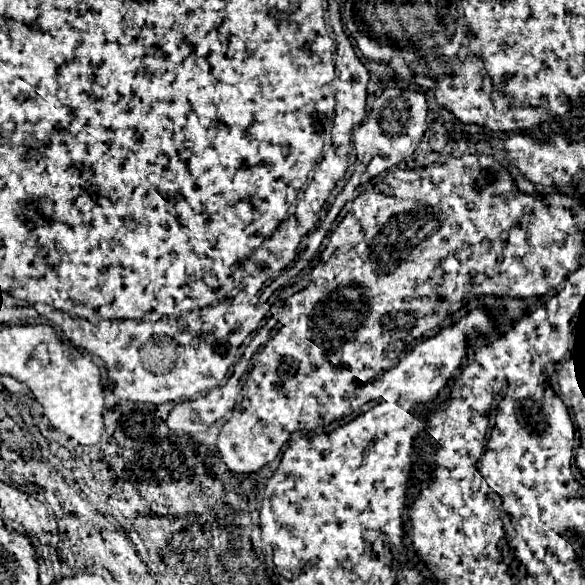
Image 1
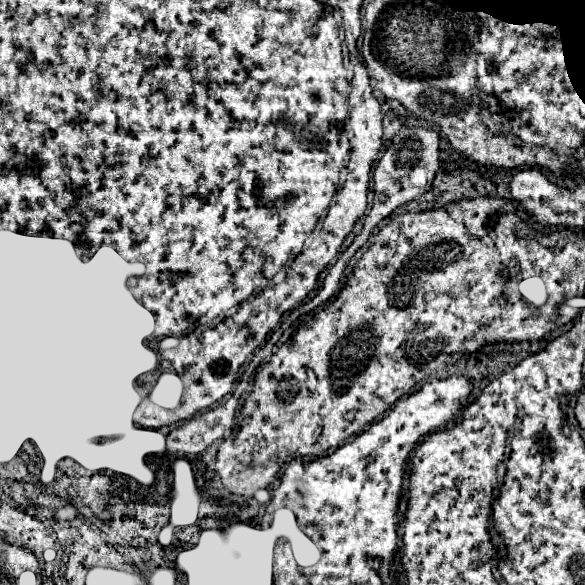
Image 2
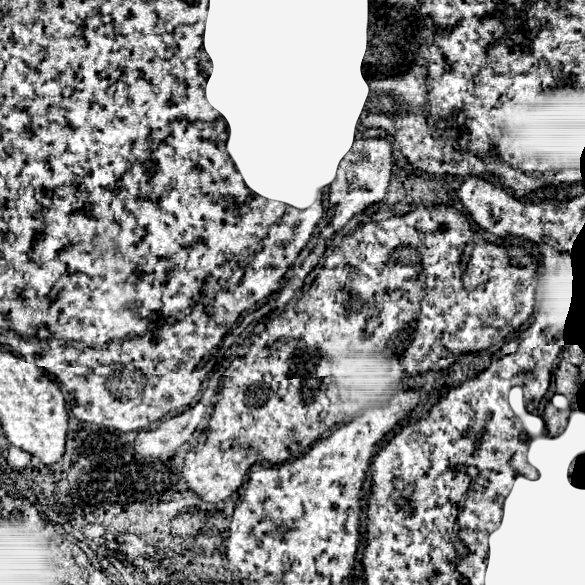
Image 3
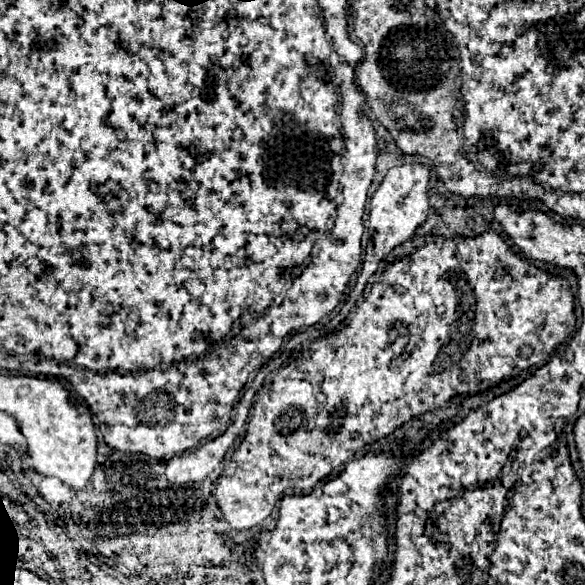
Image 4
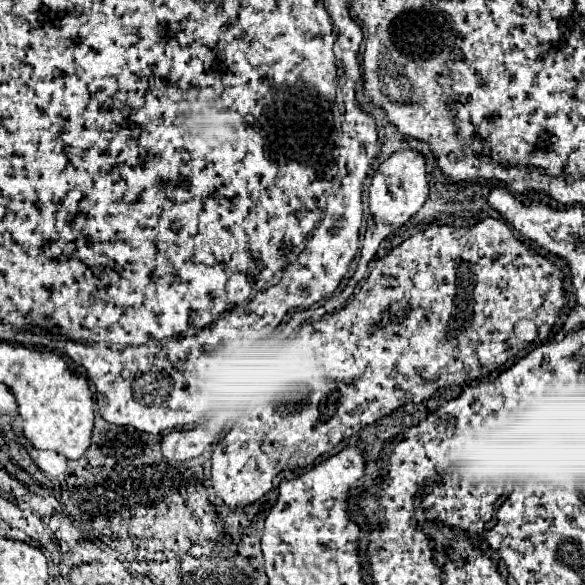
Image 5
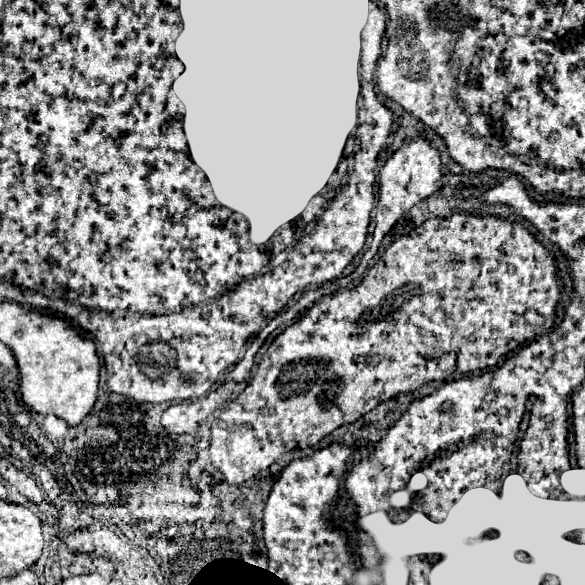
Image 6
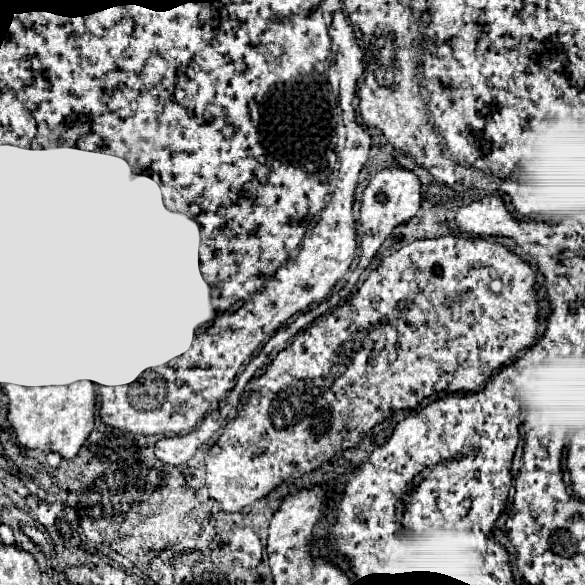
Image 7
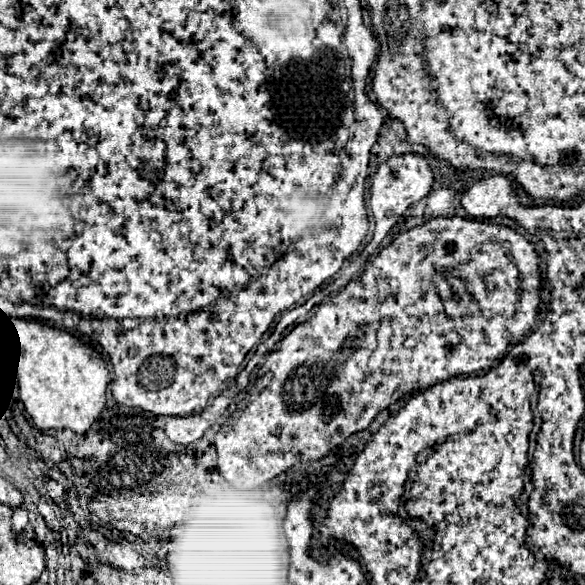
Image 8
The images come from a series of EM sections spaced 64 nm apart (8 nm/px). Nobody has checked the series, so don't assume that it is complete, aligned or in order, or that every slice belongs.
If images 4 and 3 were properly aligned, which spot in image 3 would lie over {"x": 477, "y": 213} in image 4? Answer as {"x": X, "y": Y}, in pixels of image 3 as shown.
{"x": 435, "y": 195}

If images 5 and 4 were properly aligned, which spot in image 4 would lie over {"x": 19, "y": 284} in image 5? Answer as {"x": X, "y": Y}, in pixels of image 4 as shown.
{"x": 19, "y": 312}

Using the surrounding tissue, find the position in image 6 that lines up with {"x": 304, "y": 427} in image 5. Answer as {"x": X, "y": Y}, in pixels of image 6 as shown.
{"x": 308, "y": 404}

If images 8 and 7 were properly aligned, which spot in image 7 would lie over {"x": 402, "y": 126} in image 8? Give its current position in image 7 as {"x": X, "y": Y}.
{"x": 388, "y": 149}

